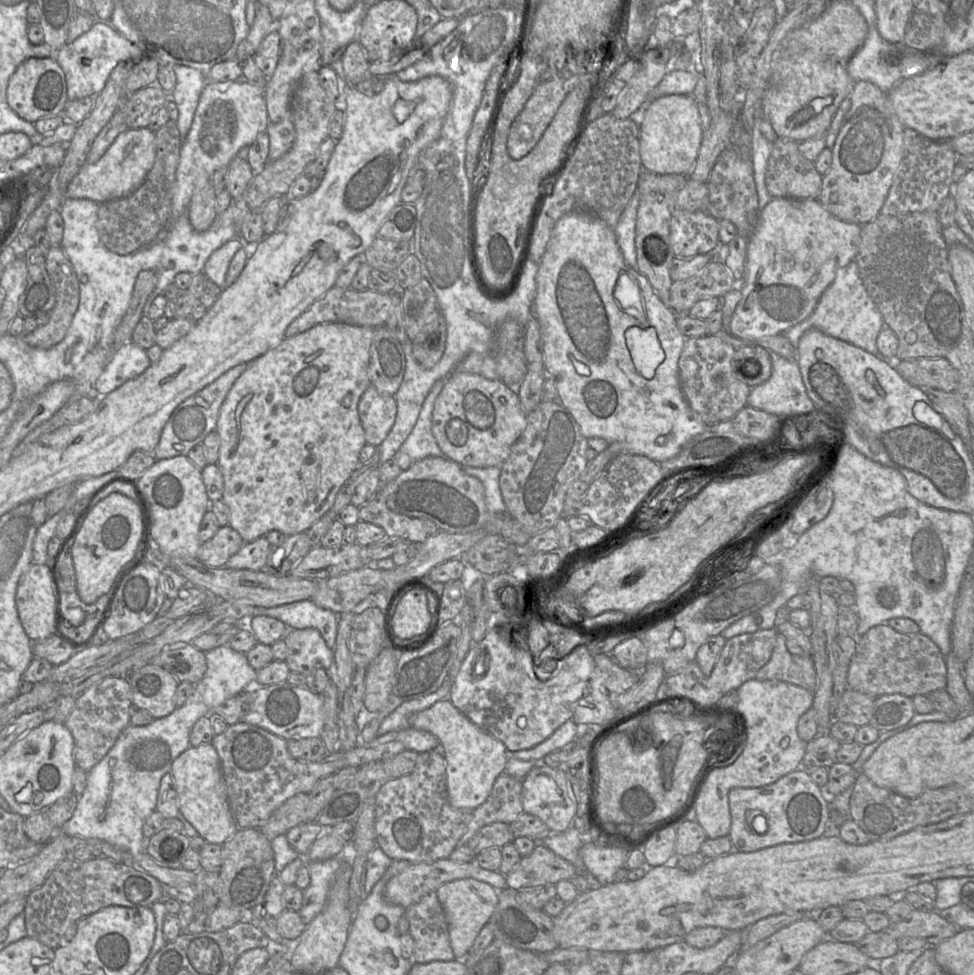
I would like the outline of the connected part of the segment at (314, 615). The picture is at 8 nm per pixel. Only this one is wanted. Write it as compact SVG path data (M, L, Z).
M301 600L277 607L254 607L255 615L265 615L282 621L289 629L316 628L327 646L334 649L338 614L317 606L312 600Z

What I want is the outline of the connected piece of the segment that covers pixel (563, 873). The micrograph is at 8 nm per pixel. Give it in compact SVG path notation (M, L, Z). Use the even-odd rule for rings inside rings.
M542 843L533 852L521 858L517 866L506 875L509 888L520 890L533 885L554 884L577 875L573 864L555 854Z

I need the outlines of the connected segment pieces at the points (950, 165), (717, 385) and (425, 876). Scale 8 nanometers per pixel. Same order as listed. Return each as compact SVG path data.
M904 128L903 142L902 161L880 213L899 215L916 211L938 211L944 199L953 195L952 173L958 155L949 141L931 140L912 128Z
M716 335L686 338L678 361L681 389L690 408L698 413L706 425L732 420L746 406L751 388L735 377L732 359L735 349Z
M440 859L431 863L411 863L409 867L400 874L391 878L384 888L385 900L396 906L408 908L418 903L425 895L436 892L437 889L448 882L469 878L472 874L472 863L458 863L447 859Z

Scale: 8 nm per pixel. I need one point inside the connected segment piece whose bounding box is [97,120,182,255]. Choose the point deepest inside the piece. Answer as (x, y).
(125, 225)

